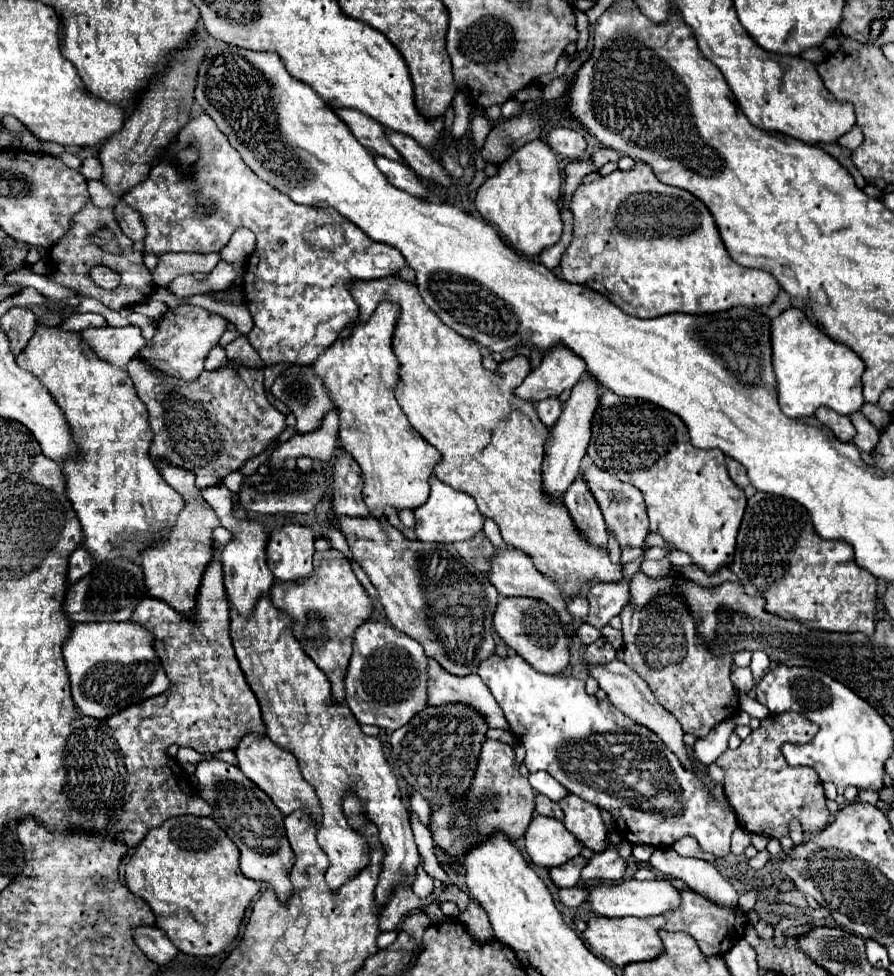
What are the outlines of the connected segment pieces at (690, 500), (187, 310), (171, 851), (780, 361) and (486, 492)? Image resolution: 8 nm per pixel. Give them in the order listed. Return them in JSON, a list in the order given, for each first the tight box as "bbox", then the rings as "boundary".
[{"bbox":[588,390,746,574],"boundary":[[[606,390],[600,394],[600,404],[592,420],[592,442],[588,446],[588,456],[596,466],[614,474],[618,480],[636,486],[644,494],[648,506],[650,532],[662,534],[662,538],[672,542],[678,550],[688,552],[706,574],[714,574],[722,564],[732,562],[736,534],[746,510],[744,490],[730,480],[724,462],[726,456],[720,450],[700,450],[692,446],[688,430],[684,422],[676,418],[676,414],[652,402],[622,398]]]},{"bbox":[138,304,226,380],"boundary":[[[182,304],[174,310],[168,310],[156,328],[154,338],[138,352],[140,360],[144,360],[150,368],[160,370],[178,380],[196,380],[204,370],[204,360],[208,352],[218,344],[222,332],[226,330],[226,320],[222,316],[214,316],[208,310],[192,304]]]},{"bbox":[126,816,260,956],"boundary":[[[178,816],[166,820],[160,828],[150,830],[126,866],[126,886],[132,894],[148,902],[156,916],[156,926],[174,942],[174,946],[190,956],[216,956],[236,936],[248,904],[260,894],[260,884],[248,880],[238,866],[240,852],[212,818]]]},{"bbox":[772,308,862,416],"boundary":[[[788,308],[772,320],[772,350],[780,408],[786,416],[814,416],[814,410],[820,406],[850,416],[862,408],[862,358],[852,348],[828,338],[806,318],[804,310]]]},{"bbox":[350,276,622,596],"boundary":[[[398,276],[394,278],[380,278],[380,280],[364,280],[352,282],[350,286],[352,296],[356,296],[356,304],[360,308],[358,322],[368,322],[372,312],[380,302],[396,304],[400,308],[392,348],[400,362],[400,380],[394,388],[396,400],[404,414],[408,416],[412,428],[428,440],[440,452],[440,464],[434,466],[434,476],[456,490],[464,490],[474,500],[478,500],[478,510],[492,518],[502,538],[508,546],[522,550],[534,560],[534,566],[548,578],[552,578],[566,596],[578,594],[578,590],[592,580],[600,582],[616,582],[622,576],[622,566],[612,564],[606,550],[600,550],[584,540],[584,536],[576,530],[568,510],[564,504],[552,504],[542,492],[542,456],[544,456],[544,442],[548,438],[548,428],[540,424],[536,408],[532,402],[520,400],[514,396],[514,388],[526,378],[530,372],[530,360],[524,356],[514,356],[500,364],[496,372],[490,372],[480,362],[478,344],[472,340],[464,340],[458,332],[452,332],[420,298],[416,284],[406,282]]]}]

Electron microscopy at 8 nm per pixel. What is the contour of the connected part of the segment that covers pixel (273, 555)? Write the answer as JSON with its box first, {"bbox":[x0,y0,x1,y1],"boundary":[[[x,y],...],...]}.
{"bbox":[266,526,314,580],"boundary":[[[280,526],[268,534],[266,564],[278,580],[298,580],[312,574],[314,532],[306,526]]]}

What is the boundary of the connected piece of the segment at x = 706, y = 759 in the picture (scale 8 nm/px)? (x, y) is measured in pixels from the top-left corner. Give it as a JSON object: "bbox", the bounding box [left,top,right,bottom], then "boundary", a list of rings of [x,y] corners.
{"bbox":[692,720,734,766],"boundary":[[[726,720],[724,724],[718,724],[708,736],[698,738],[692,746],[692,758],[704,766],[710,766],[728,748],[728,738],[734,732],[734,726],[734,720]]]}

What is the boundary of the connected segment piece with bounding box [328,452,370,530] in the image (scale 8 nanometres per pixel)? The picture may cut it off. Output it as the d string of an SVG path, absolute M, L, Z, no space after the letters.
M350 454L336 456L334 464L334 508L328 514L330 526L340 530L340 518L370 518L370 512L362 500L364 478L358 462Z

